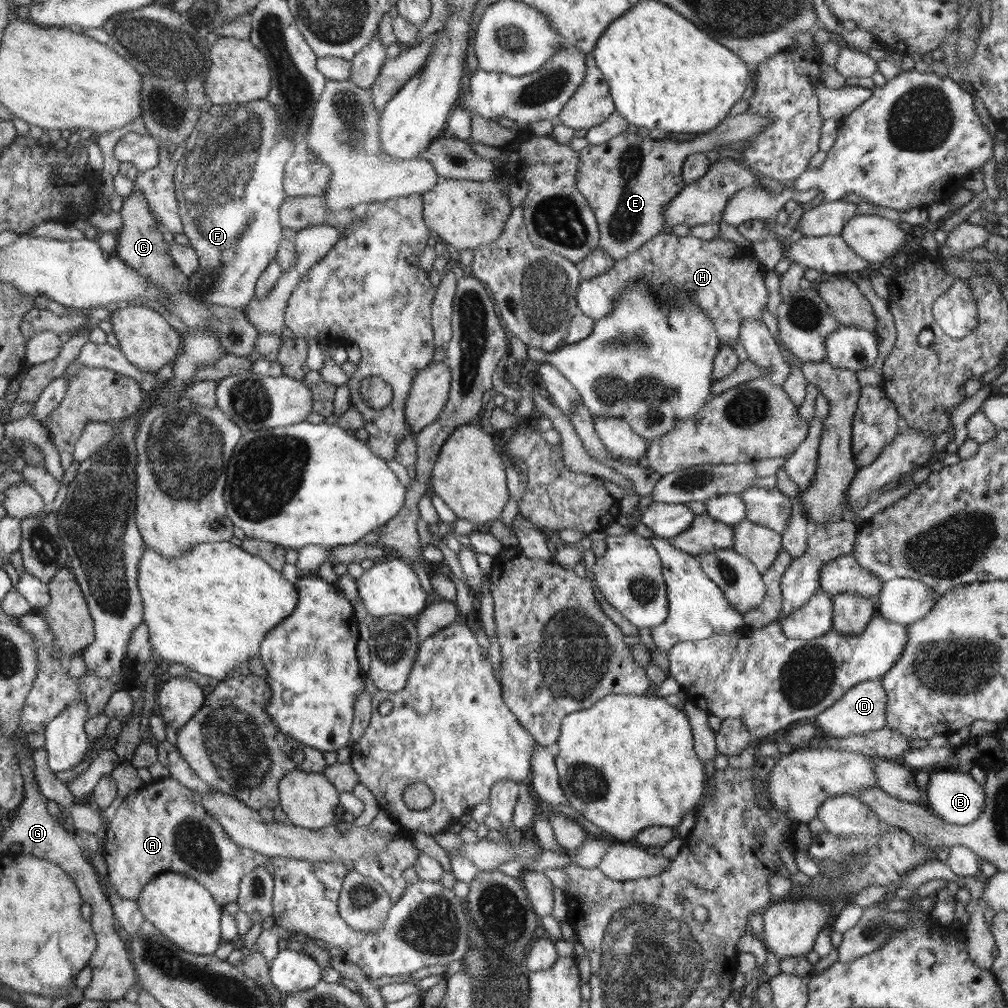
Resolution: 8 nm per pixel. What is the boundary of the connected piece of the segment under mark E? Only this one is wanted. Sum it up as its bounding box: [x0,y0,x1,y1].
[576,112,768,261]

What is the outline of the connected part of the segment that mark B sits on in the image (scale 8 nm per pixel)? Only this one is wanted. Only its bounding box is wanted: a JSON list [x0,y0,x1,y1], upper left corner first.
[926,770,985,825]

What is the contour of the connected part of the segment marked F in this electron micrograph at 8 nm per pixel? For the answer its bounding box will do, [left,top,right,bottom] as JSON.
[174,100,297,311]

